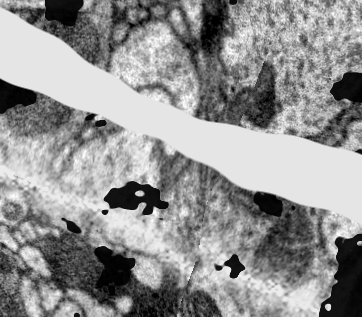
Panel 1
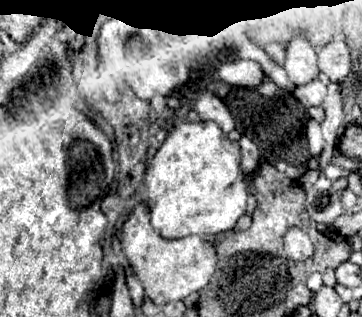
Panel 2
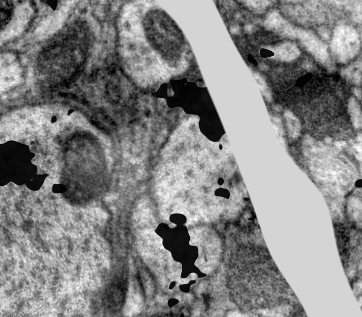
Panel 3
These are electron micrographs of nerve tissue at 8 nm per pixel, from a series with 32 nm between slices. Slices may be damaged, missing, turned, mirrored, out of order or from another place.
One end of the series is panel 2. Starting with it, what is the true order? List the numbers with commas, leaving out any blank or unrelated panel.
2, 3, 1

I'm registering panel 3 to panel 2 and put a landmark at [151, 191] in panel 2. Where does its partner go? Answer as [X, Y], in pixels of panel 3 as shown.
[156, 186]

